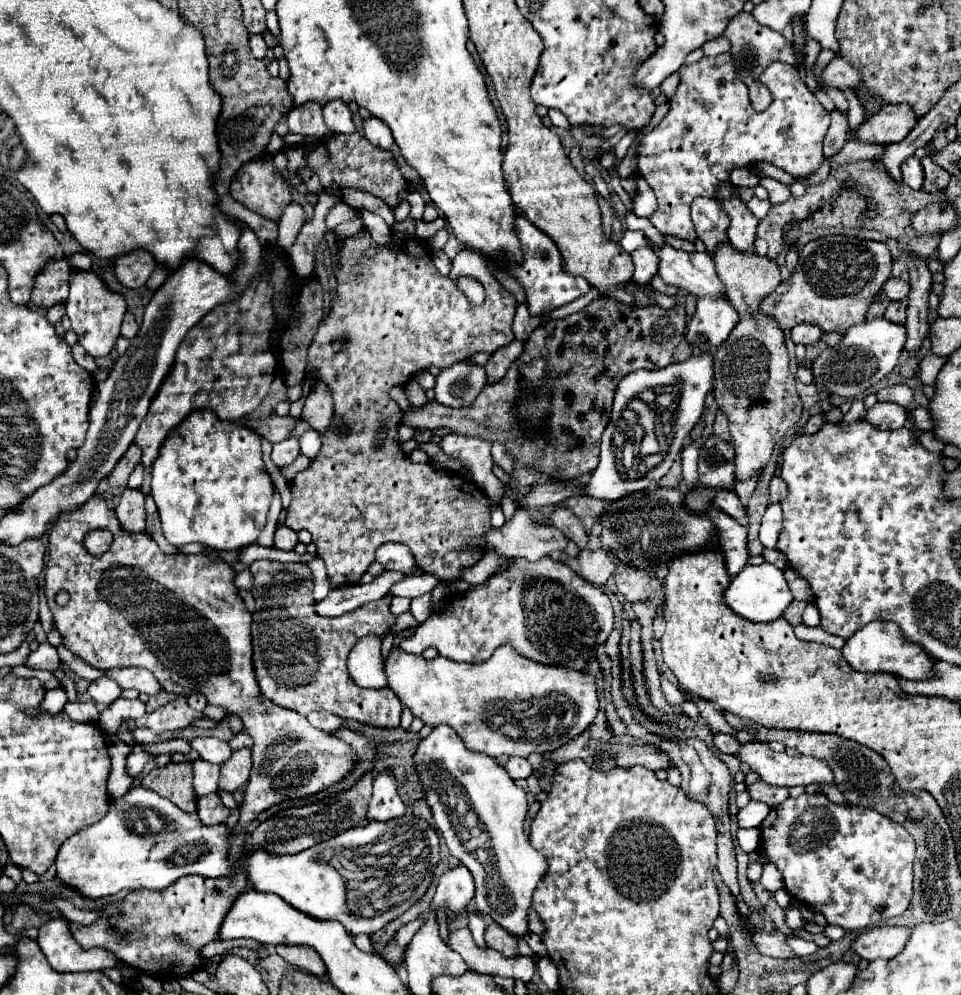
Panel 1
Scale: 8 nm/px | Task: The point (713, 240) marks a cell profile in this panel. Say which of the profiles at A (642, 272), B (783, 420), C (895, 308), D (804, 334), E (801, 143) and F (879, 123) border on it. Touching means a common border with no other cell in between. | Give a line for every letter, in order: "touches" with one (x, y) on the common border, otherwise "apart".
A: apart
B: touches (718, 246)
C: apart
D: apart
E: touches (690, 212)
F: apart

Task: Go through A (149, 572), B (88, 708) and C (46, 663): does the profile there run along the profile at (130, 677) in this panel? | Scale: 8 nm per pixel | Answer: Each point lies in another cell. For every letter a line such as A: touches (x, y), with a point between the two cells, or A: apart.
A: touches (140, 667)
B: apart
C: apart

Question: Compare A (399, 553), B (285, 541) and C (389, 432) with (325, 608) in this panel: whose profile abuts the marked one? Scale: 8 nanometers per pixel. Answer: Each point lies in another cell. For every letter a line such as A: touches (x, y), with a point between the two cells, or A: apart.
A: touches (397, 571)
B: apart
C: touches (345, 584)

